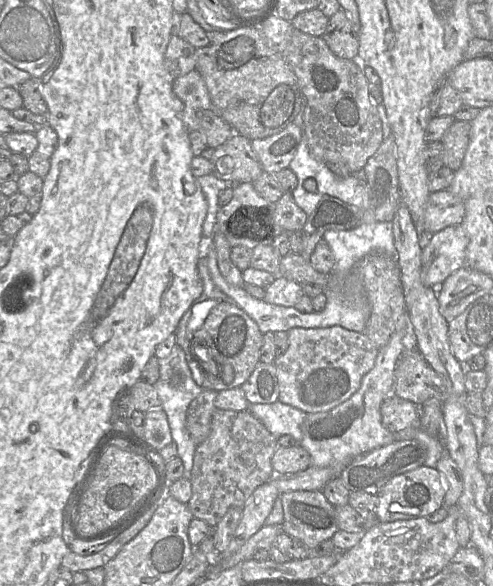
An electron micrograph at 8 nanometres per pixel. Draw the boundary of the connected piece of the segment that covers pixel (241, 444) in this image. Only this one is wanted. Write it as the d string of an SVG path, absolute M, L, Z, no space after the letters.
M216 409L212 416L211 431L205 441L196 446L193 468L188 475L192 496L187 504L194 518L215 527L232 507L243 507L257 487L273 477L272 457L278 447L277 439L250 411Z

